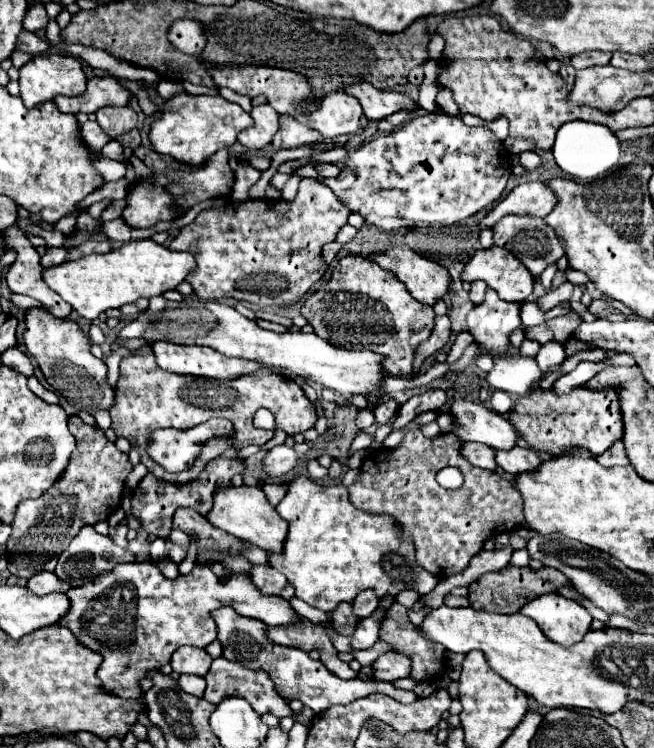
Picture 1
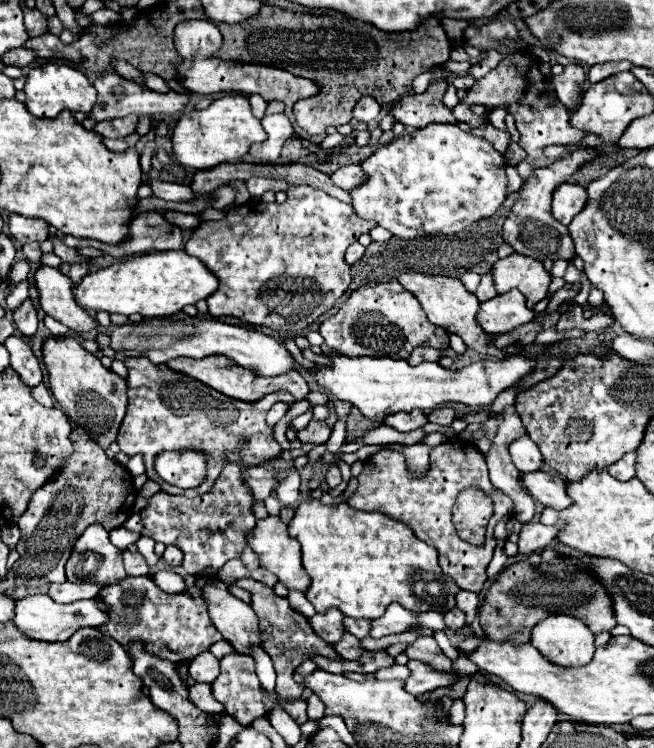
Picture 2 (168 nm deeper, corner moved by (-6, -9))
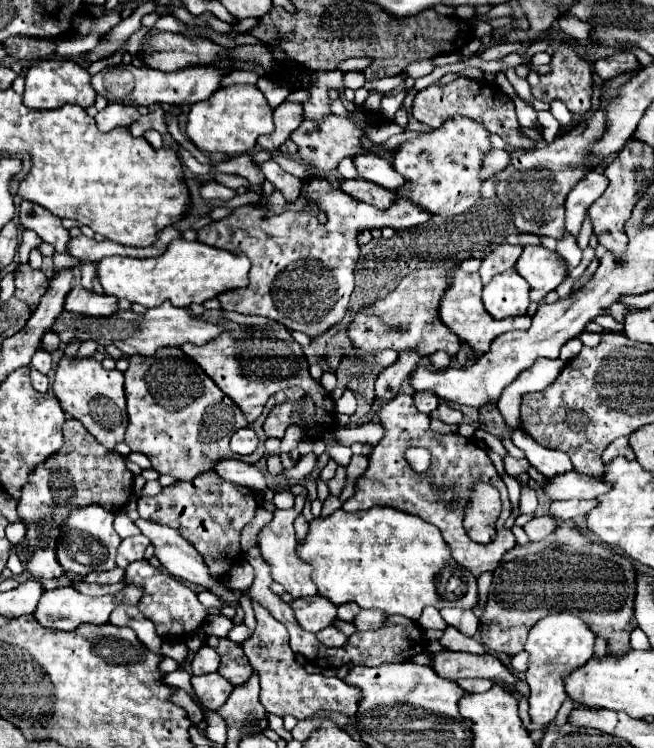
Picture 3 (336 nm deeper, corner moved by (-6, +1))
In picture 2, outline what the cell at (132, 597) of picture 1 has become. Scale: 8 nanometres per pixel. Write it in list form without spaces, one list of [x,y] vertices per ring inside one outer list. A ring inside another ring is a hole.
[[[128,576],[118,584],[104,586],[98,600],[104,600],[110,606],[110,624],[104,624],[98,630],[114,636],[124,648],[138,636],[148,652],[172,662],[184,662],[223,639],[210,619],[198,588],[190,588],[184,594],[166,594],[150,576]]]

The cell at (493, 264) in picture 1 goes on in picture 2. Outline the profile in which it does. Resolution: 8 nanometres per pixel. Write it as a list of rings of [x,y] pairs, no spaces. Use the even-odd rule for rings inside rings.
[[[512,254],[498,260],[490,272],[494,276],[498,294],[510,288],[518,288],[526,296],[526,304],[530,308],[534,308],[540,300],[546,298],[552,280],[540,260],[522,254]]]

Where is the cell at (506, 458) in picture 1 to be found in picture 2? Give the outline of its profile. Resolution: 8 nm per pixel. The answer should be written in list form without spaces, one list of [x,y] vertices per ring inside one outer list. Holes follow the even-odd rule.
[[[530,472],[522,476],[524,488],[538,500],[542,506],[550,506],[554,510],[564,510],[572,504],[572,498],[568,496],[568,480],[564,480],[560,474],[552,472]]]

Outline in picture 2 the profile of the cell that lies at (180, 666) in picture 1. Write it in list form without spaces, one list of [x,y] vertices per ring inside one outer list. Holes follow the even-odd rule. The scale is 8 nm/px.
[[[202,652],[190,662],[190,678],[194,682],[214,682],[218,674],[220,674],[218,658],[210,652]]]

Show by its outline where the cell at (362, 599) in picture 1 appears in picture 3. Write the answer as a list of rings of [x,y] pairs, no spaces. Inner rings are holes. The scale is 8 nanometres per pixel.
[[[354,602],[342,604],[342,606],[338,606],[338,618],[344,622],[352,622],[354,616],[358,614],[358,610],[360,610],[360,606],[354,606]]]

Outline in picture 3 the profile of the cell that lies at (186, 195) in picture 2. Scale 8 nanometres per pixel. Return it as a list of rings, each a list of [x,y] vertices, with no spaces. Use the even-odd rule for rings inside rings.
[[[214,180],[208,182],[208,184],[204,184],[204,188],[200,190],[200,194],[202,194],[202,198],[222,198],[222,200],[228,200],[228,198],[236,196],[234,190],[226,188],[226,186],[222,186],[222,184],[214,182]]]

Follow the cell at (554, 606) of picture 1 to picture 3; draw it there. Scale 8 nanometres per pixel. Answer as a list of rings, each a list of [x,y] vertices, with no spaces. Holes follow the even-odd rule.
[[[568,612],[548,614],[532,626],[526,640],[526,652],[530,654],[530,670],[526,672],[526,682],[530,686],[530,724],[526,728],[528,732],[540,730],[556,718],[562,702],[566,700],[562,678],[594,656],[594,638],[594,632],[590,632],[582,620]]]

